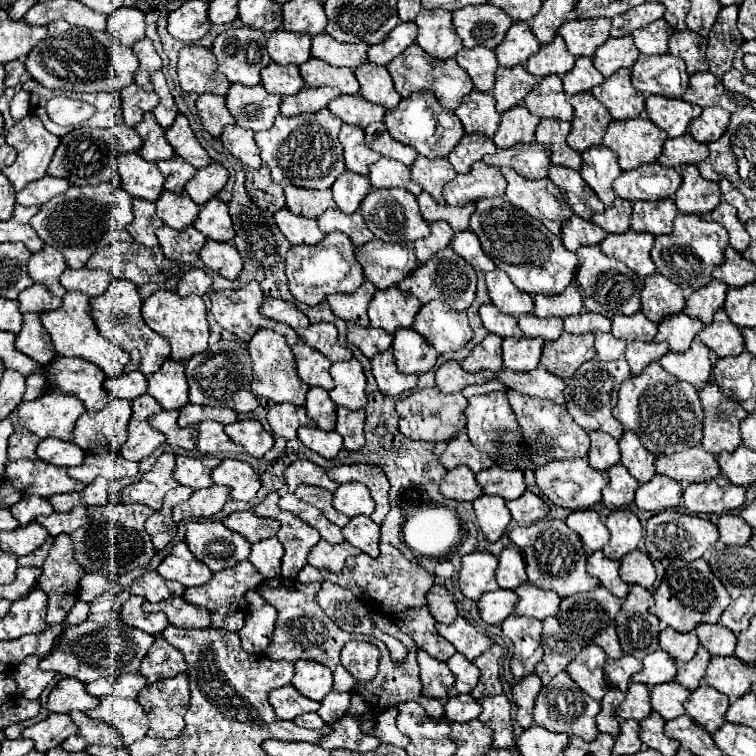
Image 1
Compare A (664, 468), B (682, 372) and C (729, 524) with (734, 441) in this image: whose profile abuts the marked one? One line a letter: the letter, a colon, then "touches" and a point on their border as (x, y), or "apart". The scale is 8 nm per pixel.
A: touches (707, 451)
B: touches (705, 384)
C: apart

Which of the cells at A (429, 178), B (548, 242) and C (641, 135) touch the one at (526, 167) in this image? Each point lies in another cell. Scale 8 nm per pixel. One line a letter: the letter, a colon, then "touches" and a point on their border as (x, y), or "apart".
A: apart
B: apart
C: apart

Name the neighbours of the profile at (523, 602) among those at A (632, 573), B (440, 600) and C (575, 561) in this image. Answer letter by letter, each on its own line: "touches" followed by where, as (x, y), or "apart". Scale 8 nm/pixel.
A: apart
B: apart
C: touches (544, 589)

